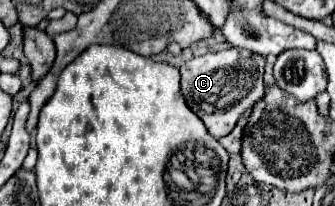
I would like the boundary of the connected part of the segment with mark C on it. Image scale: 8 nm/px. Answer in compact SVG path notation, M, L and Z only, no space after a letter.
M235 47L231 51L193 57L181 67L181 91L185 101L215 139L227 135L239 117L263 97L263 67L265 59L261 55Z

